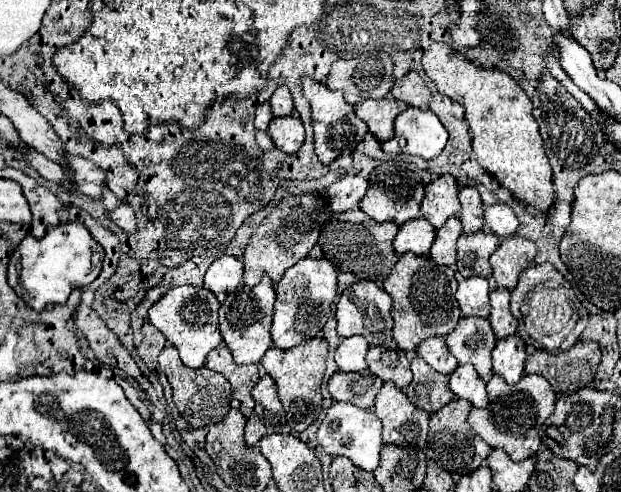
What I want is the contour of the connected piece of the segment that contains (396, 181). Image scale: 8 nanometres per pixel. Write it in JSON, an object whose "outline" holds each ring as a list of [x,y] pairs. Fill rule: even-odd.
{"outline":[[[382,164],[368,174],[368,192],[360,202],[360,210],[366,212],[376,222],[394,222],[404,224],[420,216],[420,202],[424,198],[424,184],[418,174],[404,172],[404,168]]]}

